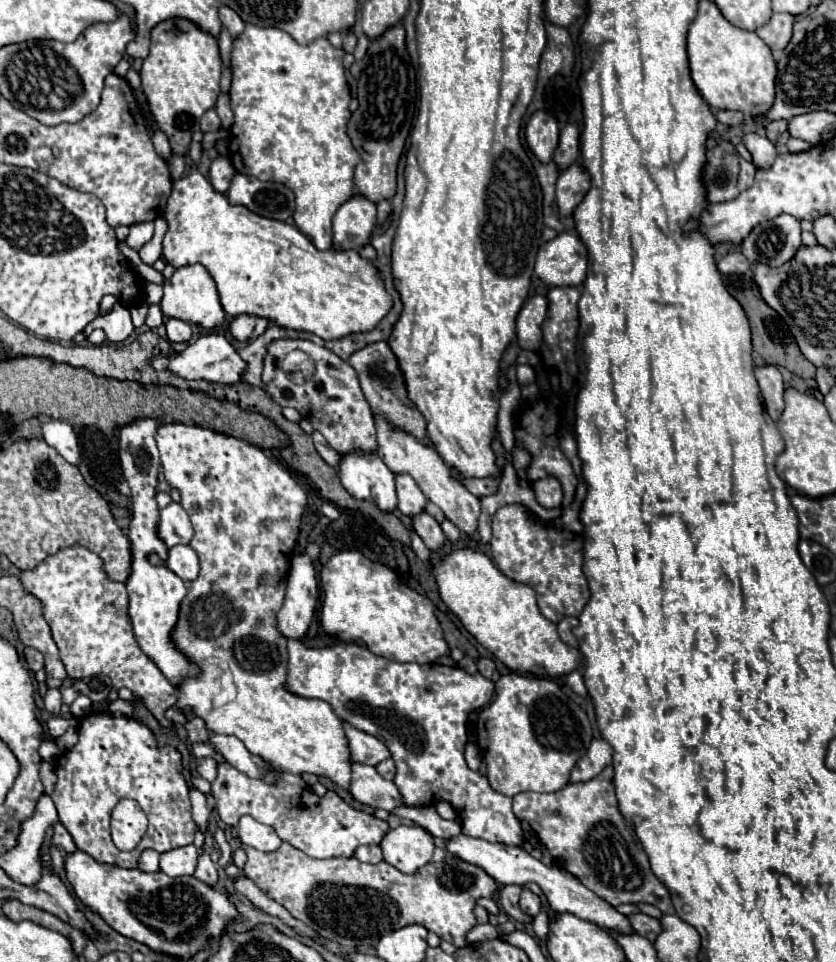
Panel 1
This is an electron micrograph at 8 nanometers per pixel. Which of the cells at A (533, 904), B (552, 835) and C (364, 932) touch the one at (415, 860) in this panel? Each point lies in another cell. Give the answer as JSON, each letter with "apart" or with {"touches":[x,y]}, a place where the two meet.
{"A":"apart","B":"apart","C":{"touches":[401,871]}}

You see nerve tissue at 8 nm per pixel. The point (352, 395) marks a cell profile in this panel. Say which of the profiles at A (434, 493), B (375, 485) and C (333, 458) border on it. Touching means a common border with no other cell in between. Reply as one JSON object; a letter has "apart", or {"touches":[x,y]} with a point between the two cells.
{"A":{"touches":[376,434]},"B":{"touches":[360,451]},"C":{"touches":[328,442]}}

